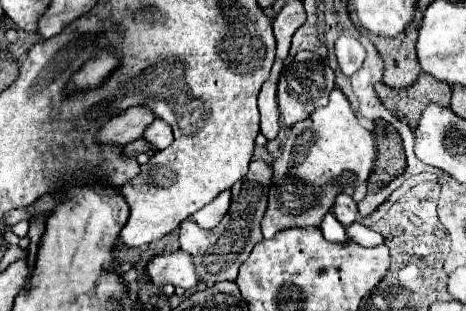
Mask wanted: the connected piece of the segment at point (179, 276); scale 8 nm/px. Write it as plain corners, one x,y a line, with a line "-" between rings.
183,250
155,254
151,260
145,262
145,272
155,286
173,284
189,290
199,284
199,278
195,276
193,258

